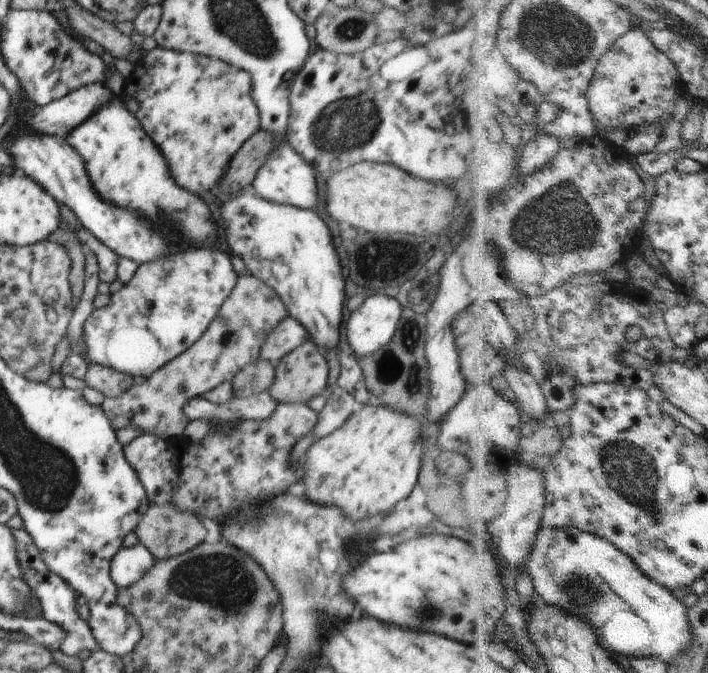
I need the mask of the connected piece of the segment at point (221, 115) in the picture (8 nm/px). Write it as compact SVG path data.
M156 47L150 52L144 52L130 76L124 79L123 87L125 91L118 99L126 104L148 138L154 140L156 147L162 150L174 182L195 195L200 192L217 192L218 182L234 154L260 129L258 108L252 100L250 74L210 56Z

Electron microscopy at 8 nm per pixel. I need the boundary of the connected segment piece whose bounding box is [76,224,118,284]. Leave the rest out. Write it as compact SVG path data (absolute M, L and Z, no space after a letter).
M81 224L76 227L77 236L82 245L93 252L99 263L99 280L111 284L118 277L116 254L107 246L103 245L90 231Z

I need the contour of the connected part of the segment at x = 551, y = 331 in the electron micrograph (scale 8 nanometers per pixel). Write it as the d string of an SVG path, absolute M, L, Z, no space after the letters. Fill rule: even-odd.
M608 281L599 284L590 284L589 286L576 286L572 282L560 286L557 290L552 290L548 294L542 294L536 300L531 301L530 306L534 310L527 310L527 326L521 332L517 343L518 358L524 362L528 370L534 374L538 384L542 386L545 397L547 398L549 411L566 412L574 409L578 404L576 386L578 384L606 384L620 383L628 387L642 388L644 391L650 390L656 385L656 374L652 370L640 370L634 366L624 364L624 352L631 352L657 362L657 354L660 356L659 364L674 362L674 350L676 344L668 331L666 313L664 313L653 301L650 291L636 289L633 285L624 282ZM635 325L644 330L644 338L638 342L631 342L627 338L629 330Z

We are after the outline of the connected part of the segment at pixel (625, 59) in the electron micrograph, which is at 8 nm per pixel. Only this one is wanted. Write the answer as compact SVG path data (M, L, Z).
M639 28L620 38L610 48L610 53L606 54L598 64L596 76L589 91L590 108L597 122L605 126L617 126L630 133L642 126L667 127L670 118L676 112L676 105L680 105L680 103L676 104L676 100L686 90L686 86L678 66L654 44L654 40L646 34L646 30Z

